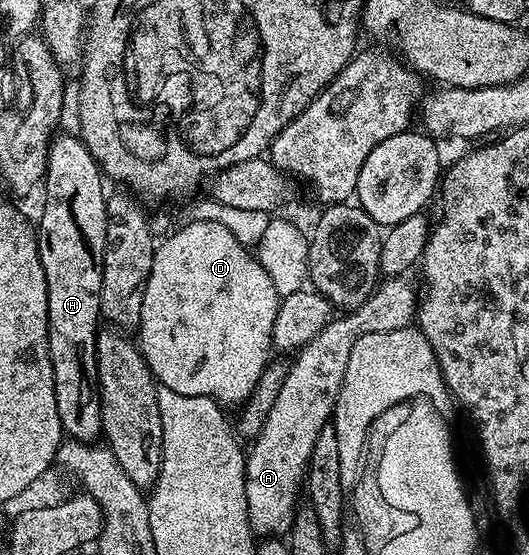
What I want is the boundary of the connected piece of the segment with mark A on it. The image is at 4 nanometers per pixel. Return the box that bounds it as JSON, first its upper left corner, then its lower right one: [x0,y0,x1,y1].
[244,276,417,538]

